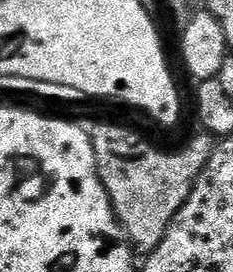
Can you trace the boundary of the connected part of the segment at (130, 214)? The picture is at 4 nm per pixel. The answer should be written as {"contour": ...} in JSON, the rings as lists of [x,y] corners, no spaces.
{"contour":[[[119,124],[90,125],[91,145],[97,162],[97,174],[105,186],[115,217],[134,251],[146,254],[161,246],[177,210],[185,206],[199,172],[213,151],[210,135],[199,134],[180,152],[162,152],[135,132]]]}

